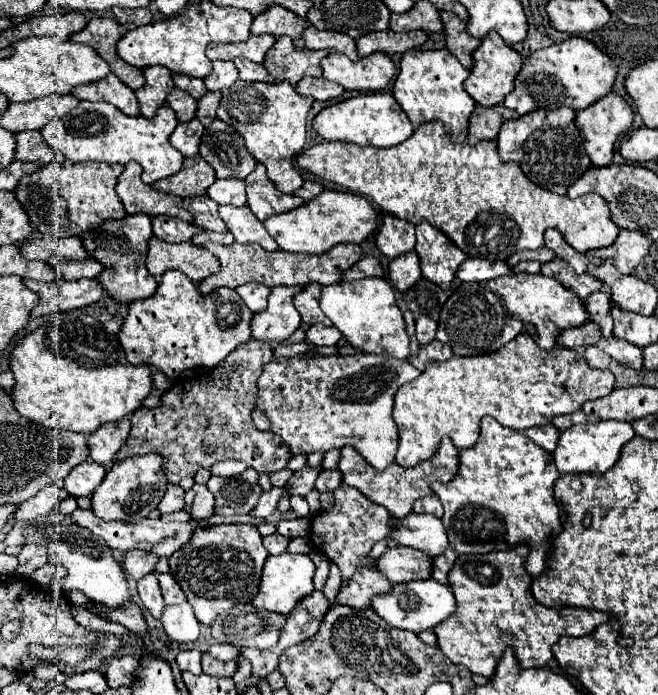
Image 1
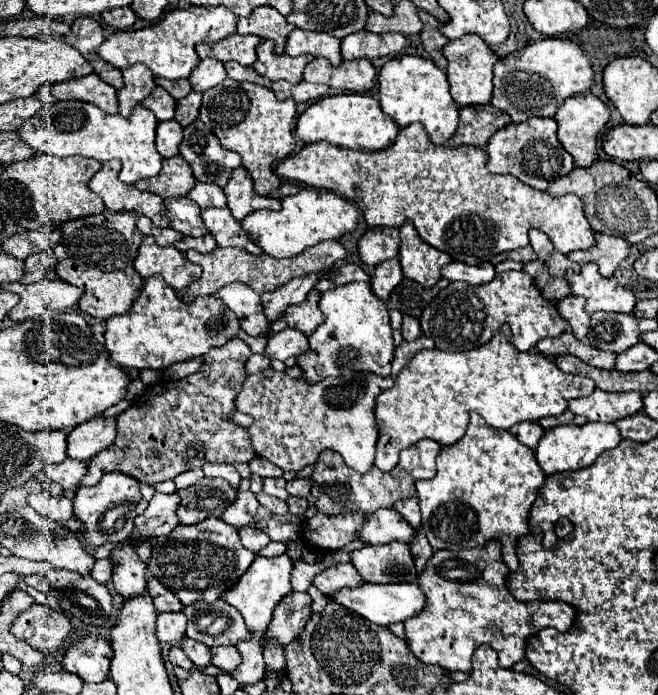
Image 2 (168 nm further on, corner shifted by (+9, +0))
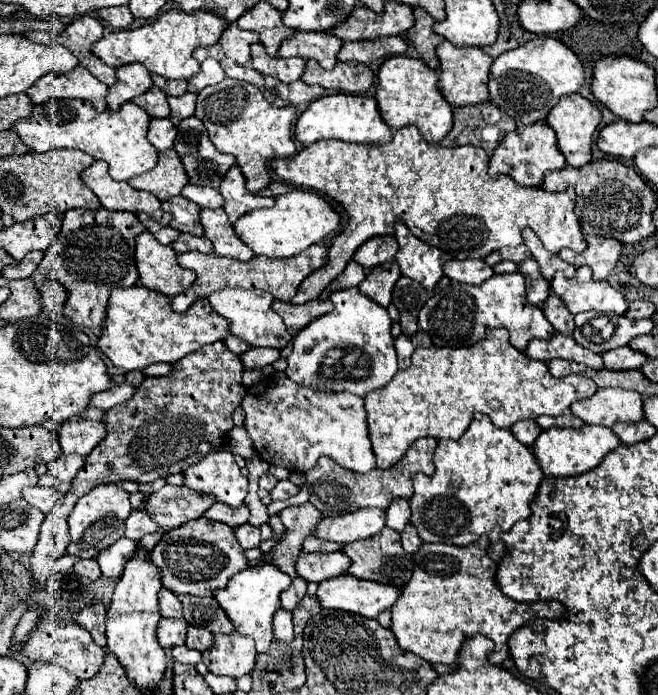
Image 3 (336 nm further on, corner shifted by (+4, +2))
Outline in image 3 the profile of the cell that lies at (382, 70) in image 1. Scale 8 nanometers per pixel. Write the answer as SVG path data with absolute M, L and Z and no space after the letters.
M308 59L306 69L302 73L302 81L308 85L320 85L324 89L362 95L370 89L374 73L368 65L360 63L338 63L334 69L326 71L318 65L318 61Z

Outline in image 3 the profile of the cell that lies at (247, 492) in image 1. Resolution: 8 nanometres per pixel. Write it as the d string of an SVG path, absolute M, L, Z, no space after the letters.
M164 485L160 491L152 491L150 495L146 495L142 511L146 511L162 529L170 531L192 519L198 519L212 503L214 497L194 493L184 485Z

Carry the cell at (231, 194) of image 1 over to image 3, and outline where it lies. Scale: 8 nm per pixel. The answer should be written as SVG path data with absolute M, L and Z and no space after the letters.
M186 185L182 189L182 197L188 201L204 207L204 209L220 209L224 205L224 199L220 199L220 191L212 187L196 187L196 185Z

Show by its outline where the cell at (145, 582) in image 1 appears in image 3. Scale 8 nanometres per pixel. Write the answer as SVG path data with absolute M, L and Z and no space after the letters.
M120 539L116 541L114 545L110 545L108 549L100 551L96 561L100 565L100 571L104 577L114 577L118 579L122 575L122 569L126 565L126 561L134 555L138 547L138 541L132 541L132 539Z

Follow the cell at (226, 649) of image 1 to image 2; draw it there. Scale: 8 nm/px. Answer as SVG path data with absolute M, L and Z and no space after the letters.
M213 647L211 657L213 657L213 665L227 673L241 663L241 655L237 653L235 647Z

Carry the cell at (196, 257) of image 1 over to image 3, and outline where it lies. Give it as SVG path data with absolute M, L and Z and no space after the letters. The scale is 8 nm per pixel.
M148 231L140 233L136 239L134 259L140 275L140 285L162 295L174 297L194 283L196 275L176 263L176 251L172 247L160 245Z

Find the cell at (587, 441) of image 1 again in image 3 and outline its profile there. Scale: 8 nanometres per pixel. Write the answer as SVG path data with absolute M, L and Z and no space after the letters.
M584 425L580 429L552 427L540 433L540 437L532 445L532 451L546 477L576 477L594 469L604 459L604 455L614 451L618 445L620 439L608 427L598 425Z

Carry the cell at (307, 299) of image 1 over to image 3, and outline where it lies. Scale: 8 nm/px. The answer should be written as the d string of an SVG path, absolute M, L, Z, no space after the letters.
M312 299L304 305L292 305L292 303L284 303L284 301L274 301L272 309L282 317L284 325L288 327L290 333L298 333L300 329L304 329L312 319L330 313L334 309L332 301L322 301L322 299Z

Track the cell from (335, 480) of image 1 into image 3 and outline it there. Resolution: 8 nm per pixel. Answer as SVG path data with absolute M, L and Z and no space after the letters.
M284 479L284 481L278 481L278 483L276 483L276 489L270 491L270 497L276 499L276 501L286 501L286 499L294 497L296 493L298 493L298 487L296 487L292 481Z

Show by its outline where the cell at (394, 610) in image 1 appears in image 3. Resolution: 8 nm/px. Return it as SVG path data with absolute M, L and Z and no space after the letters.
M352 575L332 577L318 585L316 597L324 609L342 609L350 613L360 613L374 619L384 609L390 609L400 595L394 585L360 581Z

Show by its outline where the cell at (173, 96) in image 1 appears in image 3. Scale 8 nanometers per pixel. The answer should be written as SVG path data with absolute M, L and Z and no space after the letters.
M154 85L146 93L142 93L140 97L134 97L132 103L140 105L150 117L168 117L168 113L170 113L166 93Z

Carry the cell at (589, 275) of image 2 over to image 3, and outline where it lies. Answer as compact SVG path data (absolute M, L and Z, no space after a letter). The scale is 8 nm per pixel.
M578 267L572 279L556 273L550 279L550 291L562 299L562 303L574 315L580 311L598 311L602 315L622 315L628 309L620 291L606 281L594 281L590 267Z

